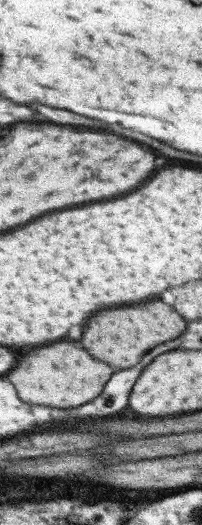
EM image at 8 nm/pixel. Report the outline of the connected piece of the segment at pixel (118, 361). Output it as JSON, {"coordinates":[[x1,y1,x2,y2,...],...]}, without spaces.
{"coordinates":[[151,300,137,306,99,310,87,320,81,344,93,358,105,360,107,364,111,364,111,368,121,370,137,364,148,350,179,336,185,329,185,320,171,306,163,304,161,300]]}

